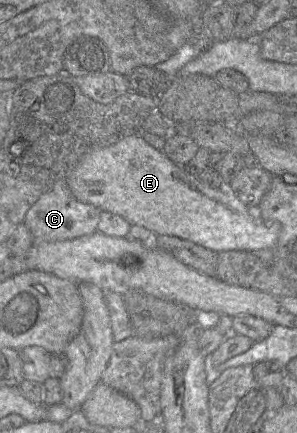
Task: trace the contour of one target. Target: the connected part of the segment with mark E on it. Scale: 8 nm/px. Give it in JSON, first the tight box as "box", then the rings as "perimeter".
{"box":[64,135,278,252],"perimeter":[[[130,135],[113,145],[106,147],[94,147],[90,149],[77,164],[75,164],[65,174],[64,178],[70,190],[79,201],[93,205],[100,209],[101,212],[111,212],[120,215],[125,218],[131,226],[143,226],[156,235],[176,236],[194,242],[215,252],[227,250],[247,250],[253,252],[262,249],[275,248],[278,240],[278,225],[266,223],[257,214],[255,214],[255,209],[247,207],[234,194],[232,194],[228,188],[225,187],[217,189],[204,184],[196,176],[190,174],[184,166],[175,164],[162,151],[157,150],[148,144],[140,135]]]}

